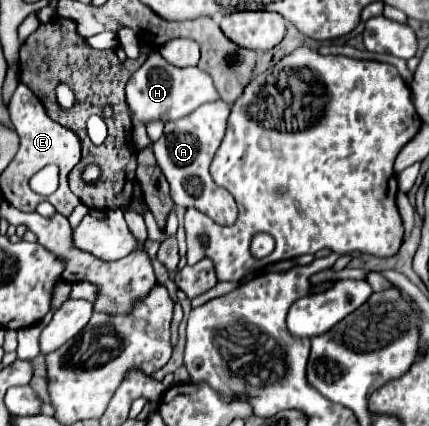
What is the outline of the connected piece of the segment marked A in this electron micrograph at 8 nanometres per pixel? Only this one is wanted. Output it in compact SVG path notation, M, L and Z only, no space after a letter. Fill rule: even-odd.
M223 100L207 102L199 106L193 114L175 122L167 122L163 136L153 144L157 164L161 172L165 174L165 178L169 180L171 198L175 206L195 208L207 214L213 222L223 226L229 226L235 222L237 206L235 206L235 198L231 198L227 190L223 190L221 186L213 182L209 174L209 166L225 136L225 124L227 124L229 112L231 112L231 106ZM193 180L201 180L201 182L193 182Z

